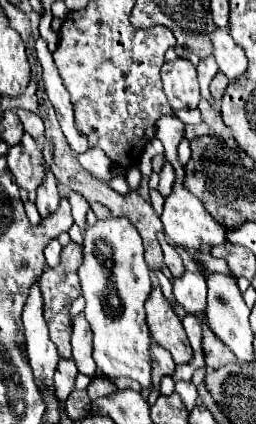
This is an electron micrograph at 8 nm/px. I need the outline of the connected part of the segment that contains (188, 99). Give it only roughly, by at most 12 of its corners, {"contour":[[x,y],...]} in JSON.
{"contour":[[177,57],[161,67],[173,111],[197,107],[197,71]]}

